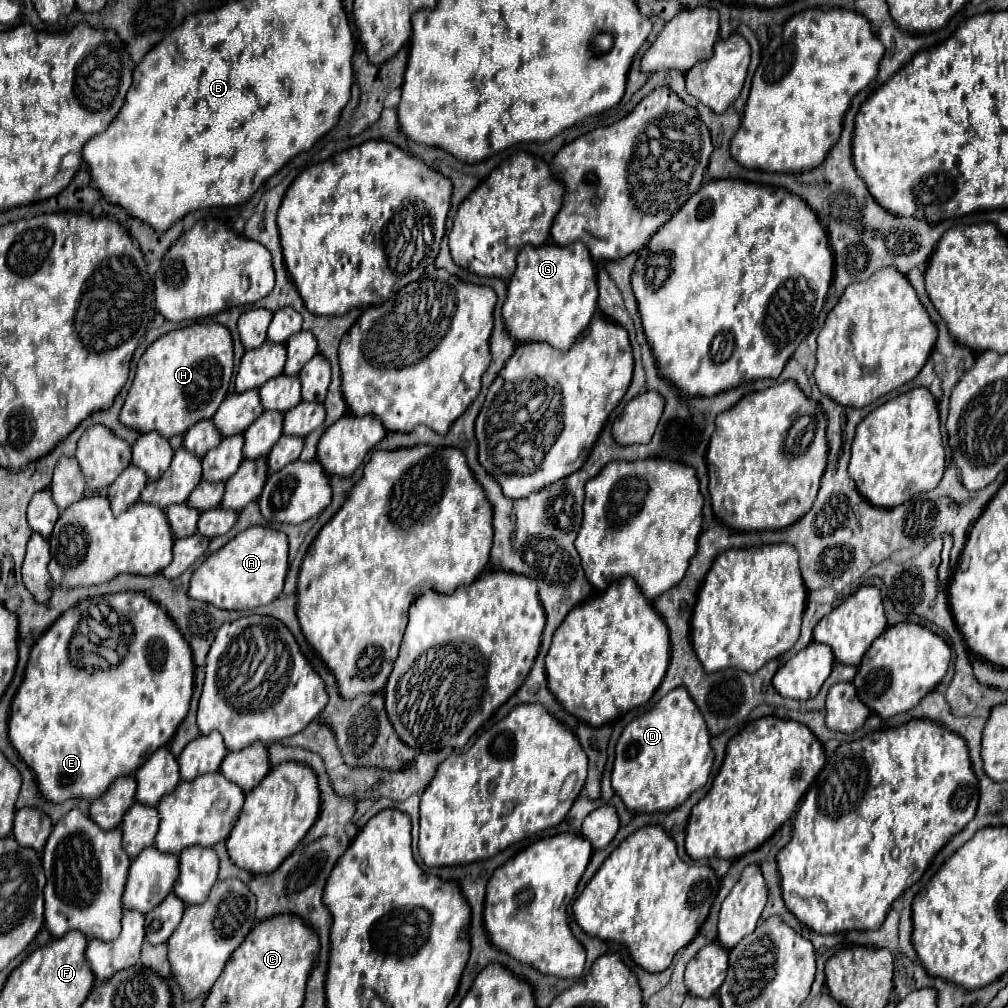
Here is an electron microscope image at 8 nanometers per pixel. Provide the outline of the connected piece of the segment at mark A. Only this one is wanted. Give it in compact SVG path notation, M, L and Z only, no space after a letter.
M251 526L229 540L221 550L203 560L193 572L189 596L221 610L249 610L273 602L283 592L287 576L289 540L283 532L267 526Z

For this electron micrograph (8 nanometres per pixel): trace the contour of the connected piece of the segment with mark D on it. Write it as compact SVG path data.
M675 688L667 696L663 696L651 712L635 718L625 726L615 748L611 786L631 812L669 812L675 806L683 804L683 800L687 800L691 792L703 788L709 780L709 772L715 758L709 740L711 736L707 732L703 714L691 700L689 692L685 688Z

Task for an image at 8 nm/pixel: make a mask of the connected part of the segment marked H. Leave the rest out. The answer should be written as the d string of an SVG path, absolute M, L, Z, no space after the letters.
M195 324L185 326L157 338L141 356L135 372L133 386L121 408L121 424L139 432L159 432L165 438L185 434L195 422L213 418L219 404L225 400L233 374L233 340L223 324Z

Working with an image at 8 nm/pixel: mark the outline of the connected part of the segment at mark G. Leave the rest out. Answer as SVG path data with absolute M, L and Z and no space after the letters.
M575 242L567 248L555 244L539 248L523 246L507 290L503 320L511 338L517 342L547 342L563 352L567 352L587 328L597 306L595 266L583 242Z

